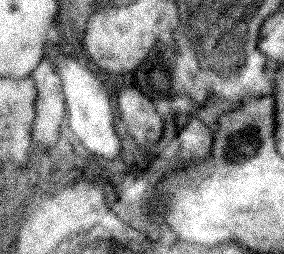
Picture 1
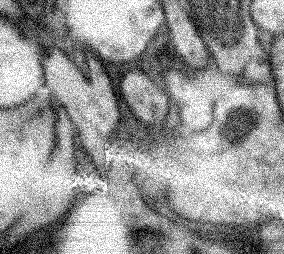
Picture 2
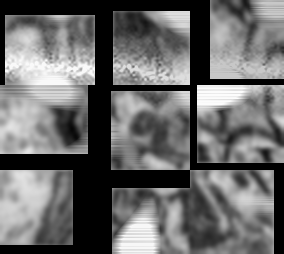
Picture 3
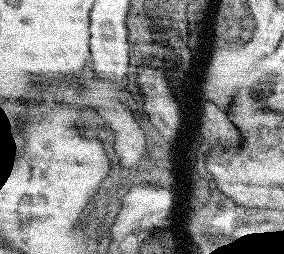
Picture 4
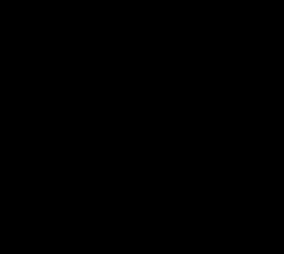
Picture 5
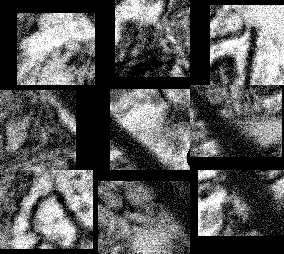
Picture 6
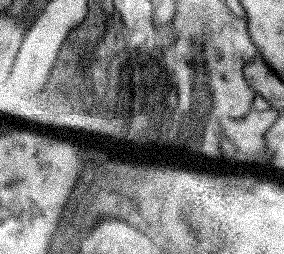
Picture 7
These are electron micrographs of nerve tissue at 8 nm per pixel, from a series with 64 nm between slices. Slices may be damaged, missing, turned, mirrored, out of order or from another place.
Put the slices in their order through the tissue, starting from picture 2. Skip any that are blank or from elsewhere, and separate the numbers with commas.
2, 1, 6, 4, 7, 3

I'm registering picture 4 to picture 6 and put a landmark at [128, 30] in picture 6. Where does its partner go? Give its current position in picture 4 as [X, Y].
[190, 9]

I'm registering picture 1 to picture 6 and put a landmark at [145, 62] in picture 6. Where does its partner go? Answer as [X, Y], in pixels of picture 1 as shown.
[163, 67]

